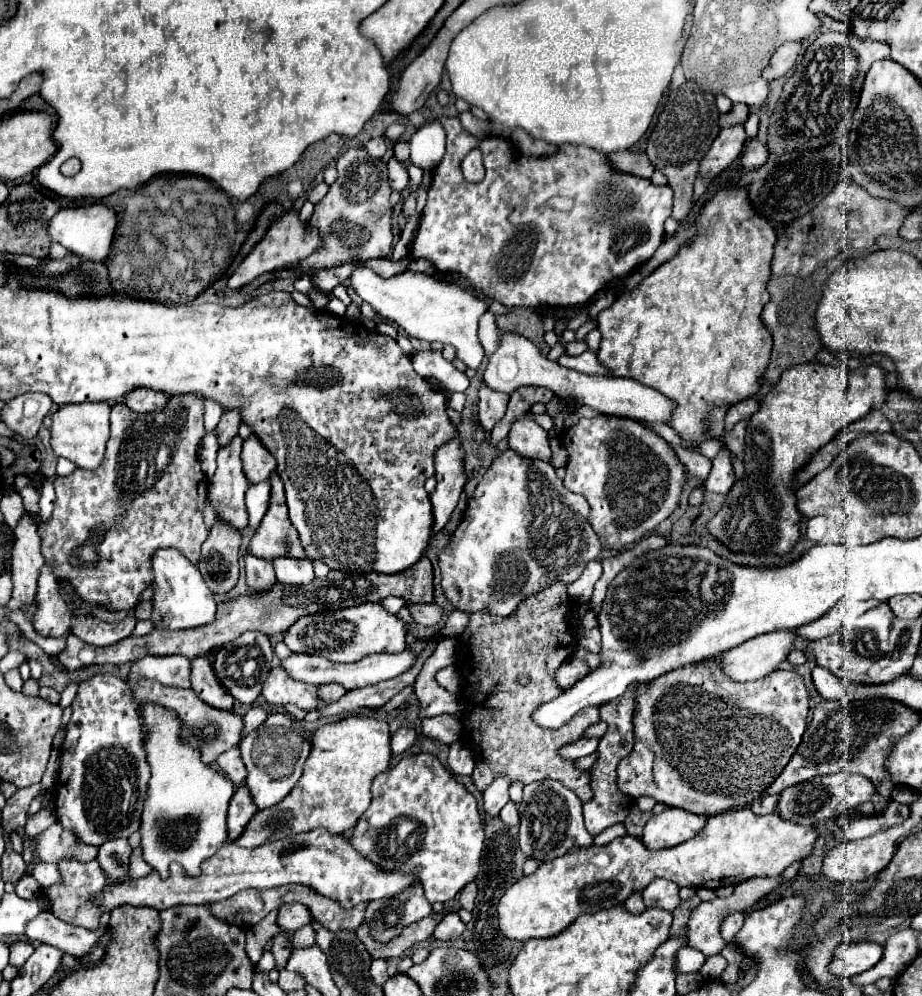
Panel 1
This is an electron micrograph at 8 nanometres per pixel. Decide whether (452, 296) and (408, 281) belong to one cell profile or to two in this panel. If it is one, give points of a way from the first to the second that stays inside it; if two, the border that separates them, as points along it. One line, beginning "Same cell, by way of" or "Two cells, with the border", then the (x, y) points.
Same cell, by way of (430, 292)

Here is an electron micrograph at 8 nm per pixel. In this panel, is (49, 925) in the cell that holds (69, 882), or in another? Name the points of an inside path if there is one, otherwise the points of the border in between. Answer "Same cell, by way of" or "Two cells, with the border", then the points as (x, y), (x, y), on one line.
Two cells, with the border (50, 911), (58, 919), (61, 919), (63, 922), (70, 923), (70, 925), (84, 927), (84, 929), (88, 929), (88, 931), (101, 931)

